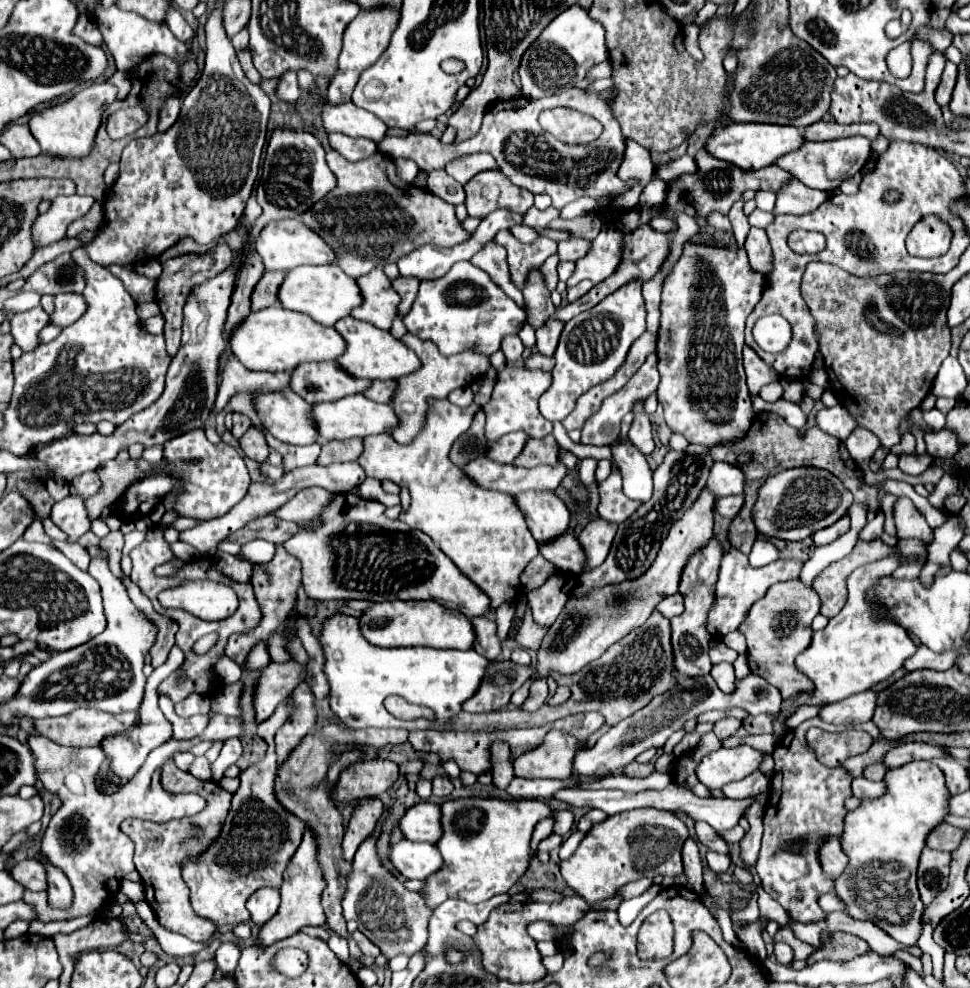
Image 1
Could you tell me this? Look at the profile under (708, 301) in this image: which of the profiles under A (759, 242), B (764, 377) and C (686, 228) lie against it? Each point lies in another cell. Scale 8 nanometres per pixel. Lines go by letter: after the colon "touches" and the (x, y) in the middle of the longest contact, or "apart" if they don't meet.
A: touches (749, 262)
B: touches (744, 371)
C: touches (679, 254)

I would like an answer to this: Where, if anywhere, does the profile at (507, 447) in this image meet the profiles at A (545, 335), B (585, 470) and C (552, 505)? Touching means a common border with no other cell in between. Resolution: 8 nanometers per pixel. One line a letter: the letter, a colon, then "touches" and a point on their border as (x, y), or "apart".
A: apart
B: apart
C: apart

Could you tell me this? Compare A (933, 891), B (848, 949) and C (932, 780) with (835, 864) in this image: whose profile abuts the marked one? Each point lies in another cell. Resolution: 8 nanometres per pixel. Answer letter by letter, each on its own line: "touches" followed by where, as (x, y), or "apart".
A: apart
B: apart
C: touches (846, 857)

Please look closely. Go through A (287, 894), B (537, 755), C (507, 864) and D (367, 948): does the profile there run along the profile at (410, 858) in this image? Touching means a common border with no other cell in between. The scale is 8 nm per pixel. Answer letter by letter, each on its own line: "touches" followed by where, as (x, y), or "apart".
A: apart
B: apart
C: touches (442, 861)
D: apart

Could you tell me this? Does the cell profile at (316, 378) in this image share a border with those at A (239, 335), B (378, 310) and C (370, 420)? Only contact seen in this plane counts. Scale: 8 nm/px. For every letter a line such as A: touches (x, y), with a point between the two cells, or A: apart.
A: touches (312, 361)
B: apart
C: touches (336, 398)

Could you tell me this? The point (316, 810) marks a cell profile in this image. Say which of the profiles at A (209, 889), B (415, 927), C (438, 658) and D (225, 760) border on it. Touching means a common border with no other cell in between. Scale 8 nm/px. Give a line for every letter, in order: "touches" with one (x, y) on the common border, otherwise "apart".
A: touches (281, 805)
B: touches (345, 892)
C: touches (372, 727)
D: apart

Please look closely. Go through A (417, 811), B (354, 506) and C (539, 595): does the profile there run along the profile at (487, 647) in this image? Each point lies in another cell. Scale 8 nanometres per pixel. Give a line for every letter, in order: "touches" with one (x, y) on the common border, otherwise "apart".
A: apart
B: touches (478, 615)
C: apart

